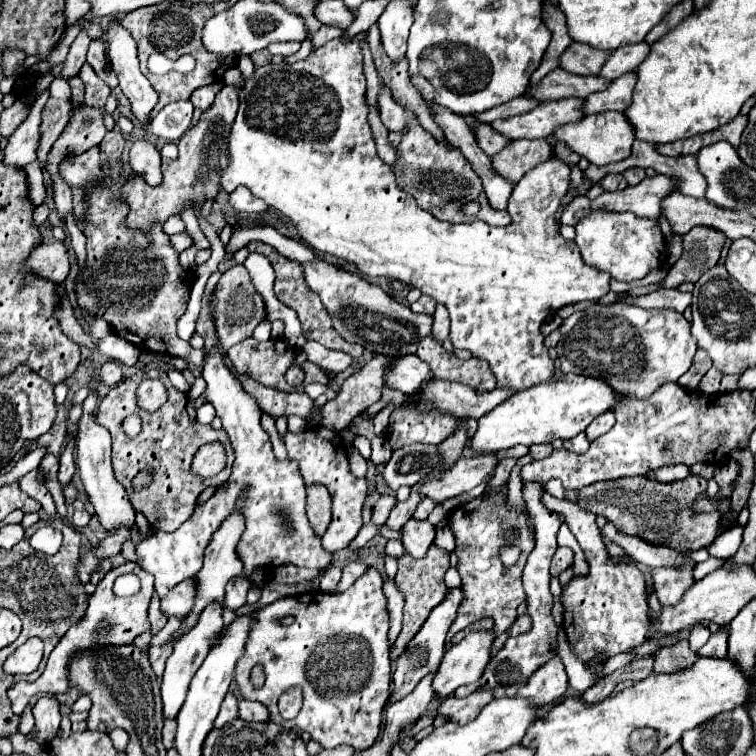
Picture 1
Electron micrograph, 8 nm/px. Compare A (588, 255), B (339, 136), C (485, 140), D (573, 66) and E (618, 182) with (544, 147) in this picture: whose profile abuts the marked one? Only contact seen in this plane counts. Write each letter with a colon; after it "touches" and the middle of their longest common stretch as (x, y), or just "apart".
A: apart
B: touches (532, 168)
C: touches (502, 150)
D: apart
E: apart

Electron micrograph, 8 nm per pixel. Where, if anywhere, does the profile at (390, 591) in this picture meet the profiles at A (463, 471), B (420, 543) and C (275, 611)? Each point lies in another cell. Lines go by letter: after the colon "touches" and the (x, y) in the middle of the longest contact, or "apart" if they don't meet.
A: apart
B: apart
C: touches (387, 610)

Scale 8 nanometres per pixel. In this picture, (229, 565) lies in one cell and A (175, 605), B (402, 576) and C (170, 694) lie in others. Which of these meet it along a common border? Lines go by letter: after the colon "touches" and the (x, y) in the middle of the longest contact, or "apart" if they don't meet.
A: touches (195, 598)
B: apart
C: touches (200, 612)

